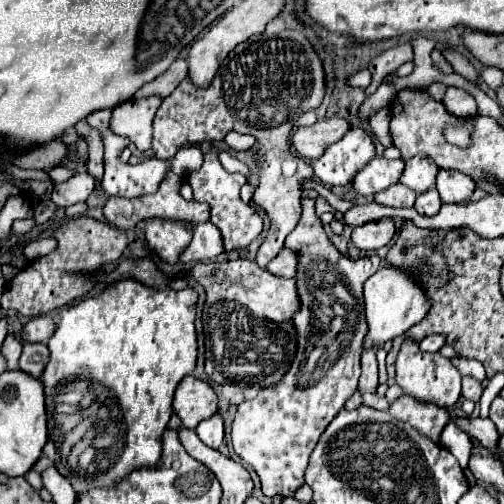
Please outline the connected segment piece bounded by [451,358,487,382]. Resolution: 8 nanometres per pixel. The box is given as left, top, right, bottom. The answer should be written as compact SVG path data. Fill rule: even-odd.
M452 358L451 362L462 376L471 375L481 382L487 379L484 366L475 359Z

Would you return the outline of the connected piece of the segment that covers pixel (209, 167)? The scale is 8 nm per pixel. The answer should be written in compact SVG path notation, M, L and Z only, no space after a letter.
M211 152L205 154L203 168L187 176L189 184L193 188L195 200L197 202L207 202L211 206L211 222L221 230L227 252L237 250L237 248L245 248L261 232L261 218L259 218L259 214L255 212L255 208L251 204L245 204L239 198L239 188L247 180L243 175L224 174L224 168L219 161L213 161L211 158L215 158L215 154L211 154Z

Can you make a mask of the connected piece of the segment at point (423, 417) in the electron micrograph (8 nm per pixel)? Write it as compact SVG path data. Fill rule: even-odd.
M407 394L397 398L389 406L389 412L397 420L409 422L421 436L427 436L429 440L435 440L435 444L439 442L439 436L441 436L443 428L449 422L447 410L443 410L443 408L439 408L435 404L417 402L415 398L411 398Z

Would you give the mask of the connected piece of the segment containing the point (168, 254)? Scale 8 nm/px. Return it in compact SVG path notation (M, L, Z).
M147 220L145 222L145 238L149 248L167 264L179 262L179 252L187 248L191 242L193 228L185 222L173 222L173 220Z

